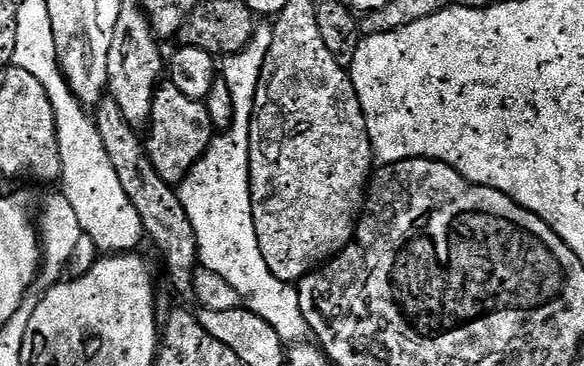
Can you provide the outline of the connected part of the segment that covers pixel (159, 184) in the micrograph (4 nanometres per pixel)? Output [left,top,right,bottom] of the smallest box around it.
[94,96,200,294]

